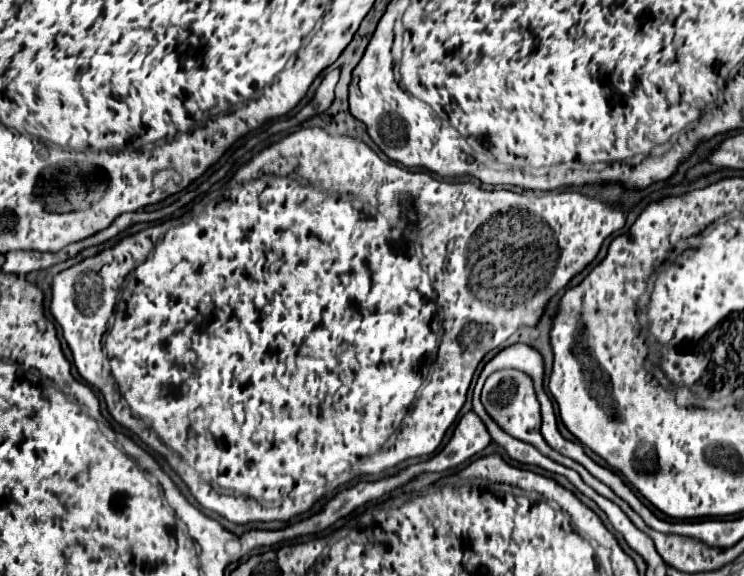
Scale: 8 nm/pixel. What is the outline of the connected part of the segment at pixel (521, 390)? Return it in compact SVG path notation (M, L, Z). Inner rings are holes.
M514 370L494 372L494 374L486 380L486 384L484 384L484 388L482 388L482 404L484 404L486 412L490 414L490 418L492 418L506 434L510 434L510 436L514 436L514 438L518 438L518 440L522 440L522 442L528 442L528 444L536 446L544 456L552 458L554 462L560 462L562 466L568 466L568 468L576 470L576 472L582 476L582 480L584 480L590 488L594 488L598 494L604 494L604 490L610 490L606 484L602 484L602 482L596 480L594 476L586 476L586 468L582 468L578 462L574 462L574 460L570 460L570 458L566 458L566 456L554 452L554 450L546 444L546 440L544 440L542 434L540 434L540 404L538 404L536 394L534 394L532 380L530 380L524 372L514 372Z

